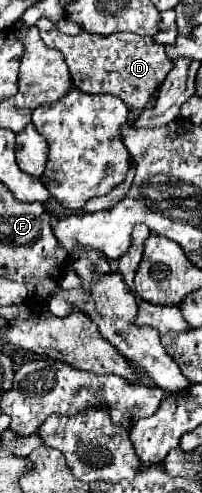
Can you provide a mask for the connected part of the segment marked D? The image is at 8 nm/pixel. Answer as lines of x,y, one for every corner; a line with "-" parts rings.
40,19
36,23
42,41
58,49
70,69
74,85
80,85
84,93
112,93
120,97
132,111
142,111
154,97
156,87
164,81
172,69
172,61
164,53
164,45
154,43
152,37
140,37
136,33
114,33
112,37
96,37
80,31
78,35
64,35
56,31
54,23

